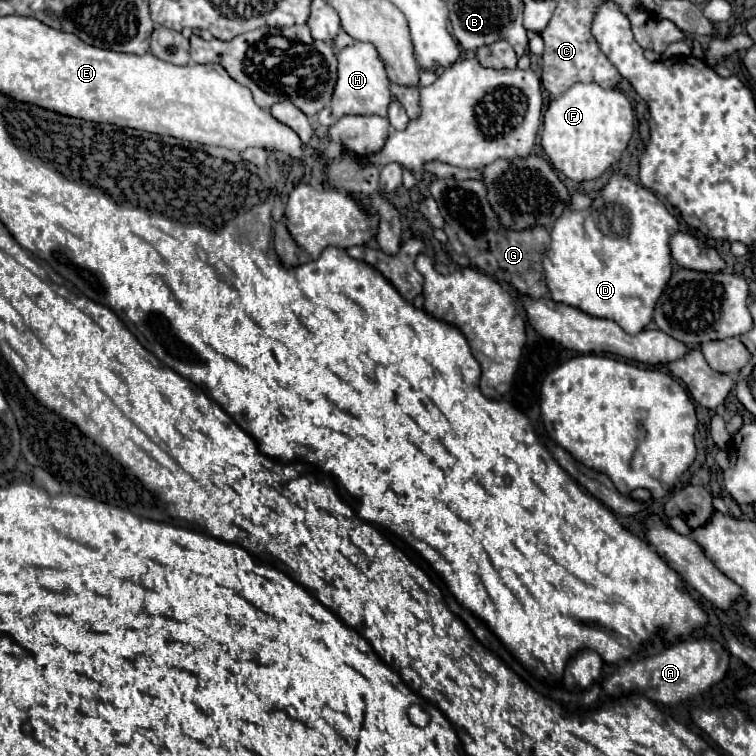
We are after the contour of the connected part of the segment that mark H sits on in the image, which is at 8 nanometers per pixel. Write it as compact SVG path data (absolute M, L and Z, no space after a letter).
M357 41L351 47L345 47L337 55L339 69L337 69L337 85L331 99L333 117L341 119L343 115L379 115L387 117L387 107L393 99L389 89L389 77L379 59L379 53L371 43Z

